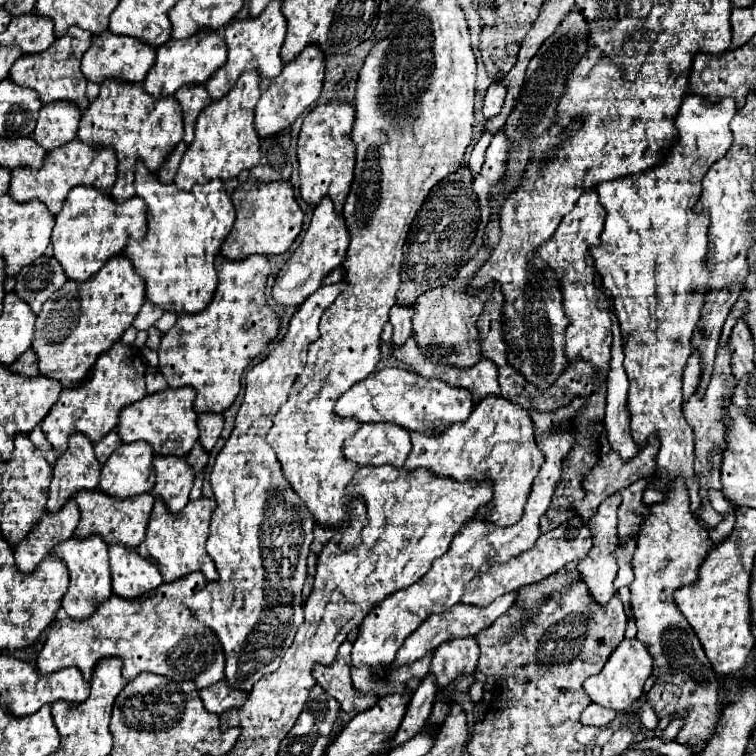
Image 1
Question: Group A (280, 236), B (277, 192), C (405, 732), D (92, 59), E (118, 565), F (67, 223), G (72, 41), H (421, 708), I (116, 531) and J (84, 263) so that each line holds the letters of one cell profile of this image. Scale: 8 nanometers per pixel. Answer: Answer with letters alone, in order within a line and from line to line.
A B
C H
D
E
F J
G
I

